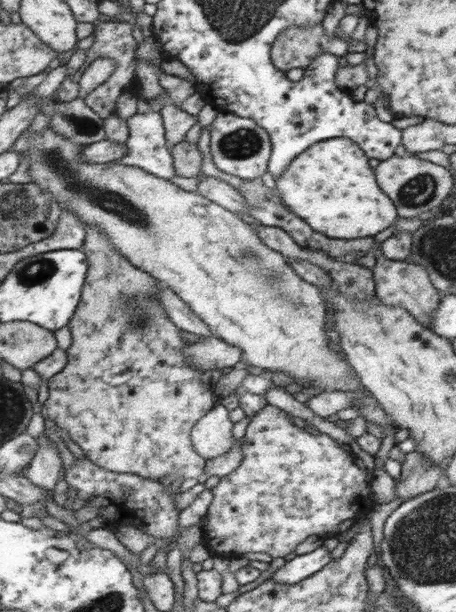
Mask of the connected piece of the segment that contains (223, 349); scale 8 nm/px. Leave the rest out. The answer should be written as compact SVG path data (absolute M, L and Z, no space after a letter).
M210 336L200 337L198 342L188 345L185 355L187 356L187 363L197 369L202 369L203 371L221 370L222 368L228 368L228 366L236 366L236 364L243 360L244 351L242 348L228 344L228 342L220 338Z

